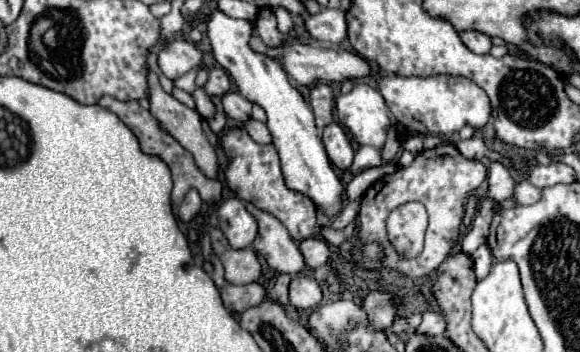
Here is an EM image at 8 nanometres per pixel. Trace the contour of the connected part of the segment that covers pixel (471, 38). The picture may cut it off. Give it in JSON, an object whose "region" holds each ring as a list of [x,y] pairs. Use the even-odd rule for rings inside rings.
{"region":[[[460,32],[460,38],[474,54],[488,54],[492,48],[490,38],[482,32]]]}

